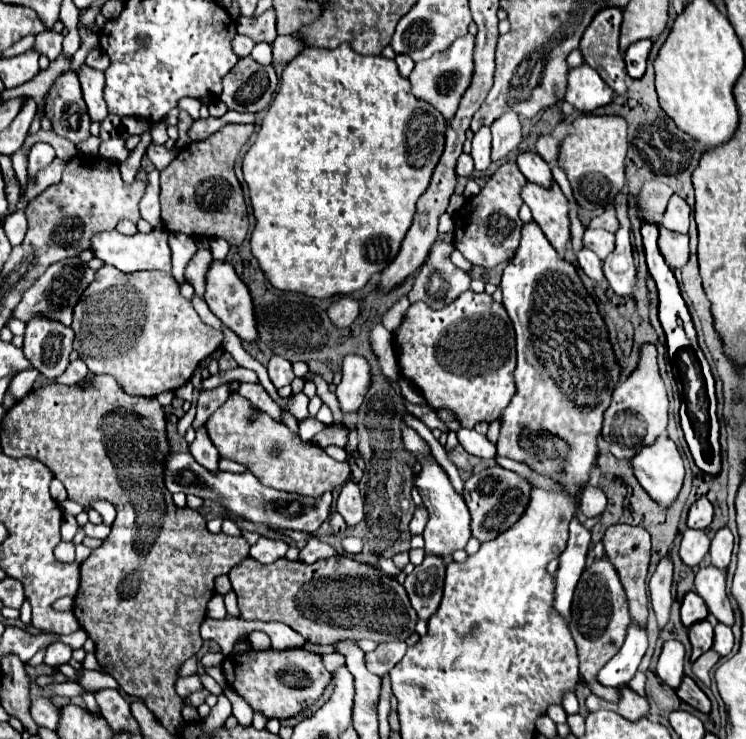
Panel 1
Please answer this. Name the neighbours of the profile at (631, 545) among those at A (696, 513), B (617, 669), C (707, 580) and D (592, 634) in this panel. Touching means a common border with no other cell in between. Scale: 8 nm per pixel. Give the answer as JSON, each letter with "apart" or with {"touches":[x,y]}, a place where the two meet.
{"A":"apart","B":{"touches":[638,625]},"C":"apart","D":{"touches":[621,585]}}

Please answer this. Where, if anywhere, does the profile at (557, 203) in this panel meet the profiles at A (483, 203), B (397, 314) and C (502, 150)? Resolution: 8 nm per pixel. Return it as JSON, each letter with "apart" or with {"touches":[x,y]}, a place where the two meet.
{"A":{"touches":[520,193]},"B":"apart","C":"apart"}

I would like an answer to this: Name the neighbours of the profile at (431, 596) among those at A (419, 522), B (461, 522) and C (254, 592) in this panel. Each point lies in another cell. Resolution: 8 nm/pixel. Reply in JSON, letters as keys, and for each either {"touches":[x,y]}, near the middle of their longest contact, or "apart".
{"A":"apart","B":{"touches":[436,555]},"C":{"touches":[410,601]}}

